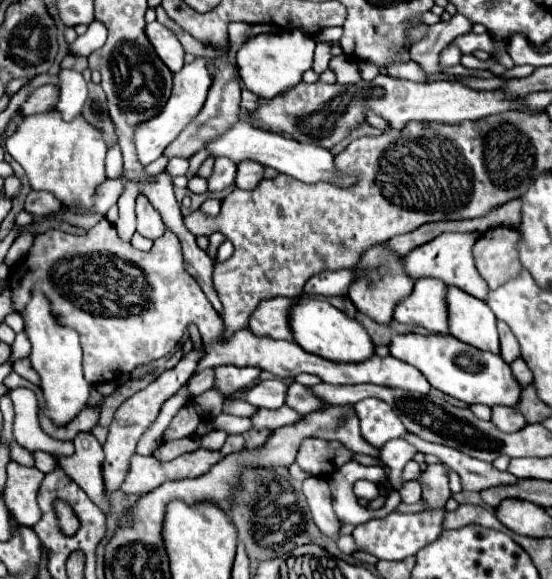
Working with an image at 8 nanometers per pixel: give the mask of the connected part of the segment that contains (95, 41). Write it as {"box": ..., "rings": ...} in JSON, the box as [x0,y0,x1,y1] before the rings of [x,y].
{"box":[69,21,107,57],"rings":[[[93,21],[87,29],[85,35],[77,37],[71,45],[69,45],[69,53],[77,55],[77,57],[87,57],[91,51],[97,51],[101,47],[101,43],[105,43],[107,39],[107,29],[103,27],[103,23]]]}

